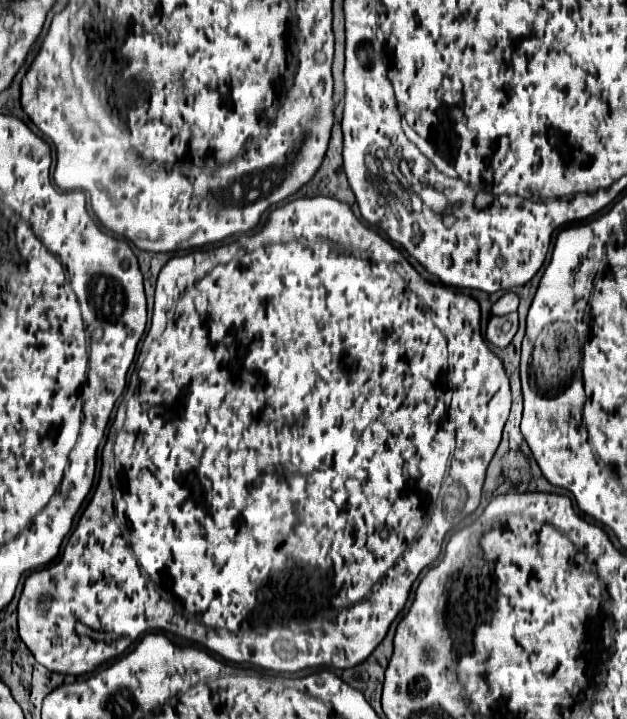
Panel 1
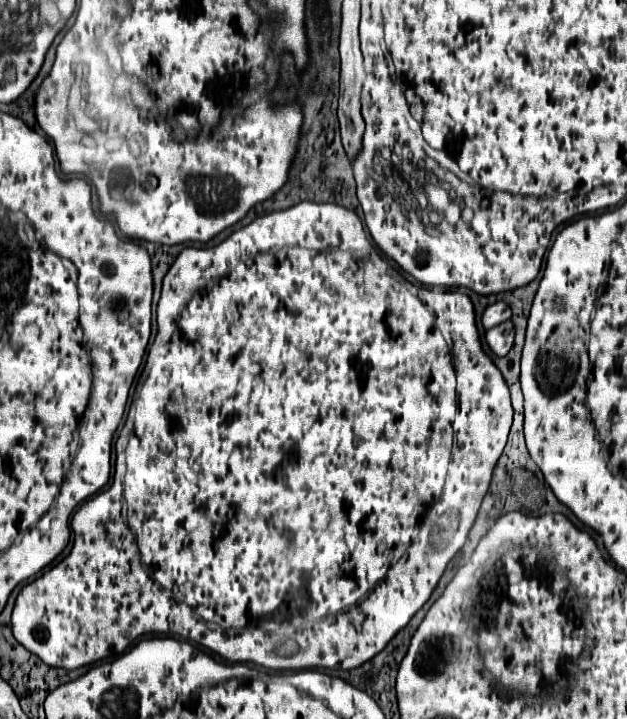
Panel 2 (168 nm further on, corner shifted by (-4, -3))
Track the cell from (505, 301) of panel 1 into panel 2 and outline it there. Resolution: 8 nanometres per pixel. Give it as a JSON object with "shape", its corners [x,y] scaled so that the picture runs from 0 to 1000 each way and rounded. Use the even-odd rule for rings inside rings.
{"shape":[[[788,421],[788,424],[778,424],[775,433],[769,435],[769,452],[772,452],[772,458],[781,458],[788,452],[810,446],[813,441],[817,441],[817,433],[807,421]]]}

